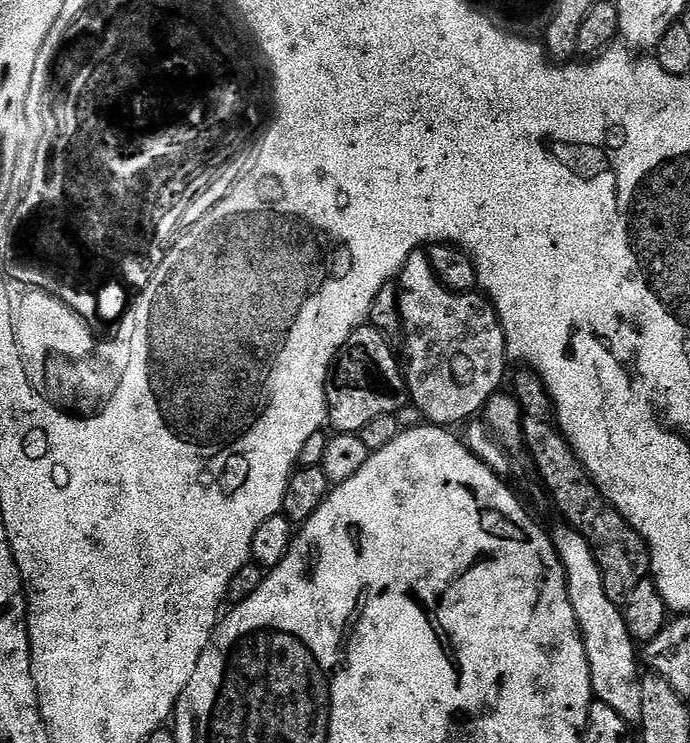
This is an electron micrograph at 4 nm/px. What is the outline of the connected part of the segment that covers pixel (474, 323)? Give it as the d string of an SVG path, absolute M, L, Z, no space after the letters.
M417 250L410 253L406 258L404 267L400 269L398 277L398 291L400 293L400 313L402 314L402 341L404 340L404 356L402 352L402 367L404 369L404 381L408 387L408 398L411 407L417 408L424 415L423 419L429 424L437 426L456 426L452 424L463 425L465 422L471 421L475 414L483 413L484 405L488 403L491 396L501 391L504 380L504 360L506 361L506 349L504 346L504 331L500 325L498 314L494 310L494 306L488 300L488 297L475 292L452 292L446 286L442 286L442 282L438 282L438 278L434 274L434 270L430 270L430 262L428 261L427 251Z

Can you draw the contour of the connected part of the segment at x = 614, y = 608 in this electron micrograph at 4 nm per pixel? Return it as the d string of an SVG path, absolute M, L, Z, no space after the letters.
M560 522L556 529L551 529L550 535L554 550L564 567L566 590L570 594L570 606L574 606L574 618L578 618L590 666L593 697L599 703L610 706L610 710L622 714L627 724L639 725L642 718L642 664L638 659L638 645L626 626L621 605L606 598L602 570L598 570L594 550L590 550L590 542L586 542L582 534L568 527L567 523Z

